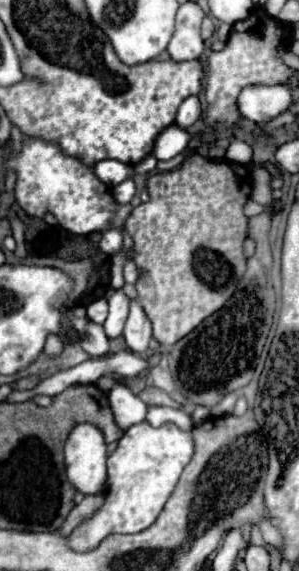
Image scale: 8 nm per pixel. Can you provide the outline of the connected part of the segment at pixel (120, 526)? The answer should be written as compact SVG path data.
M146 420L126 430L118 440L114 454L108 458L108 494L104 506L72 534L68 544L72 550L92 550L108 534L136 534L150 528L172 494L184 466L192 458L192 432L184 432L174 424L152 428Z

